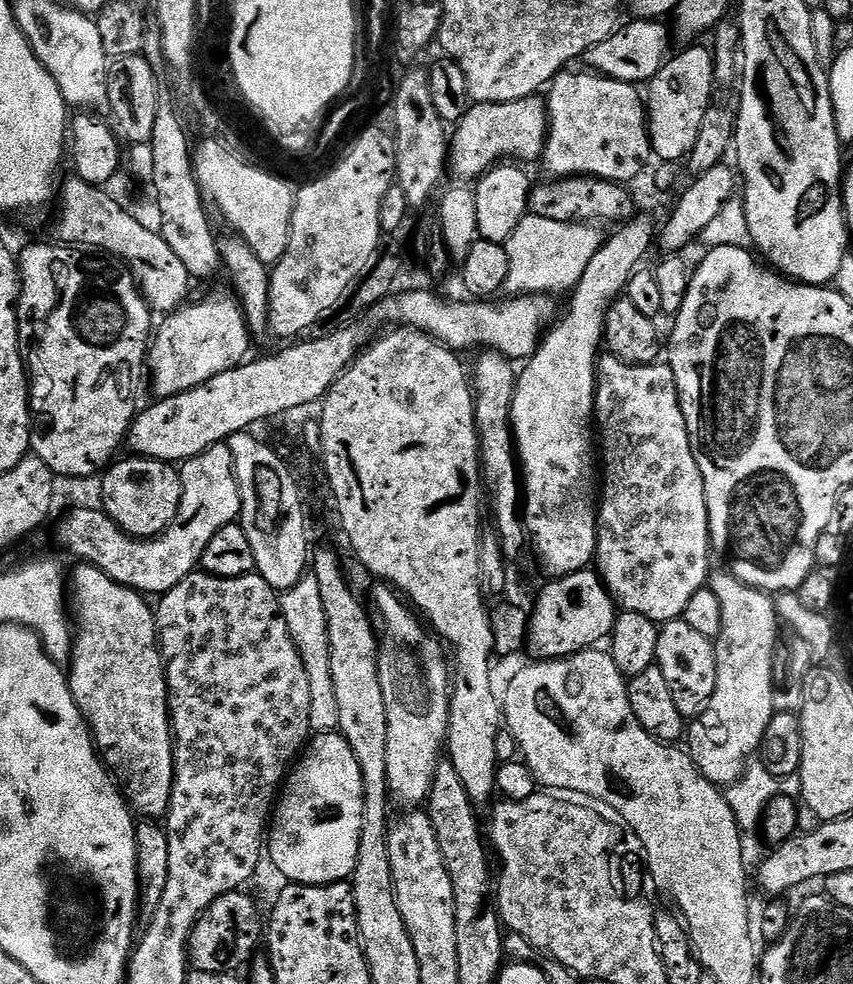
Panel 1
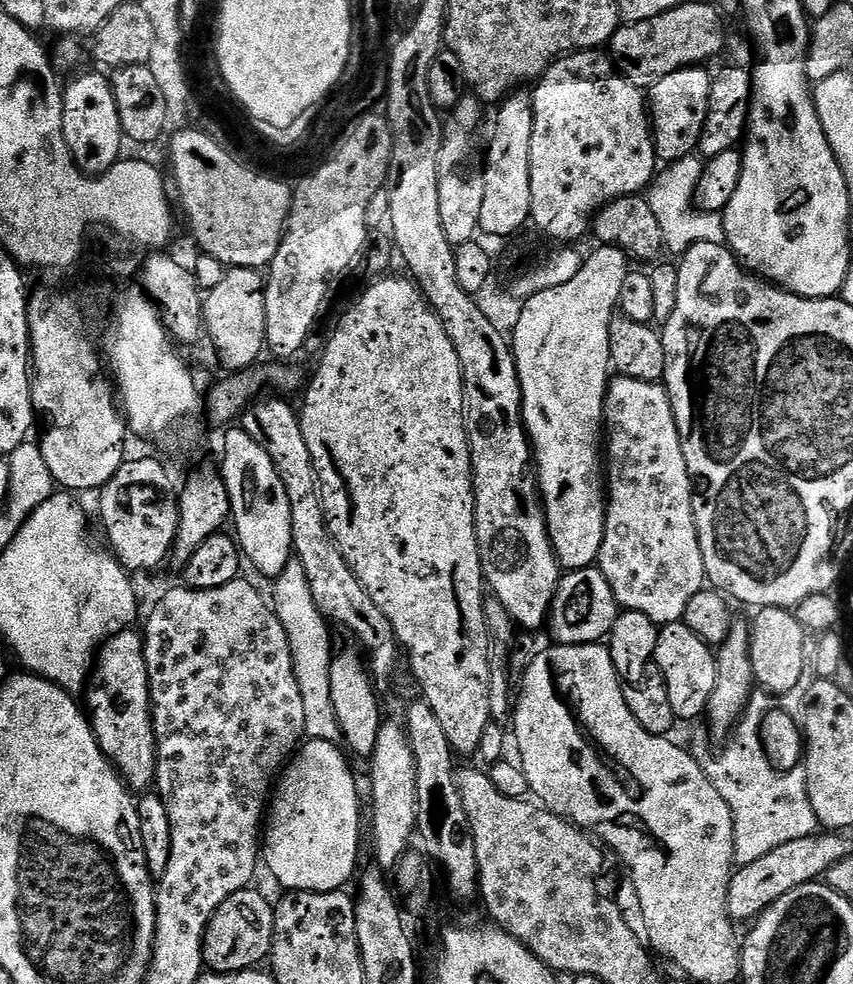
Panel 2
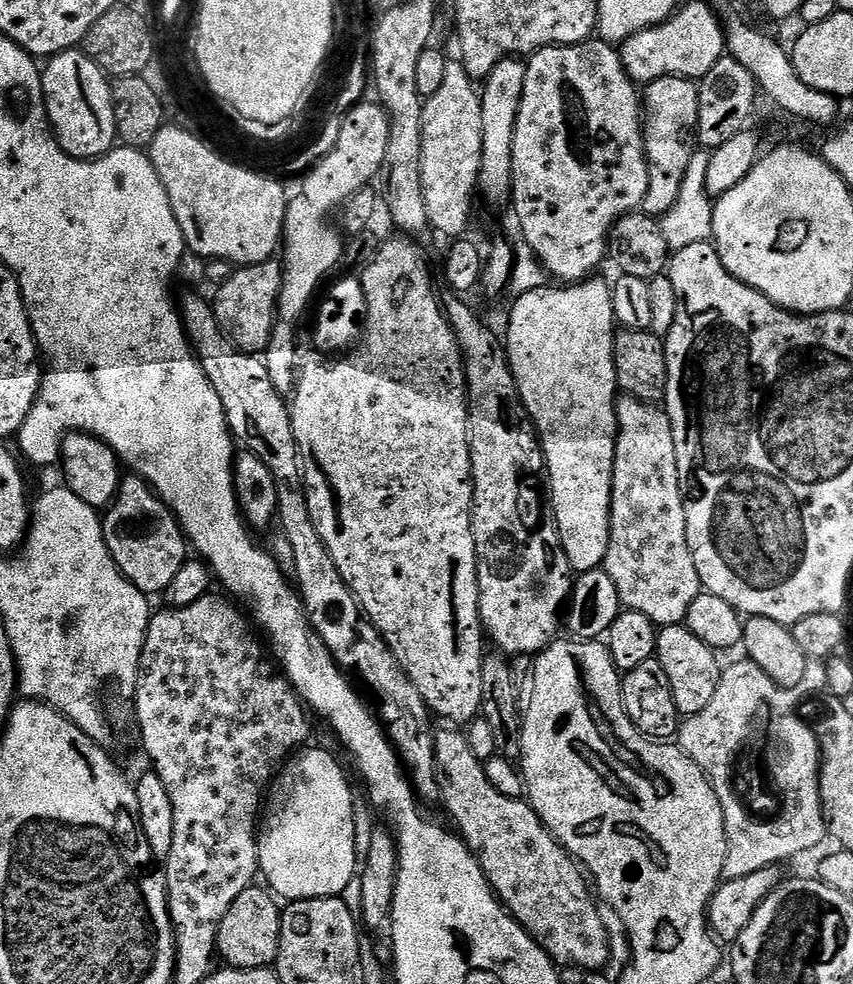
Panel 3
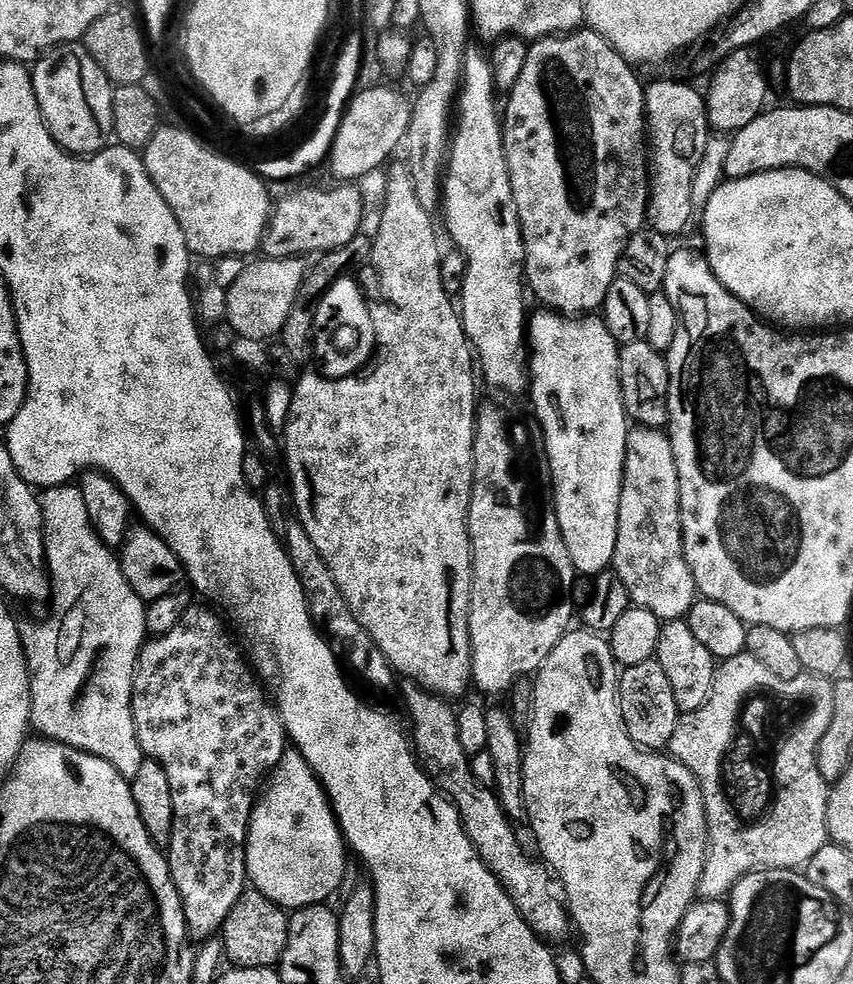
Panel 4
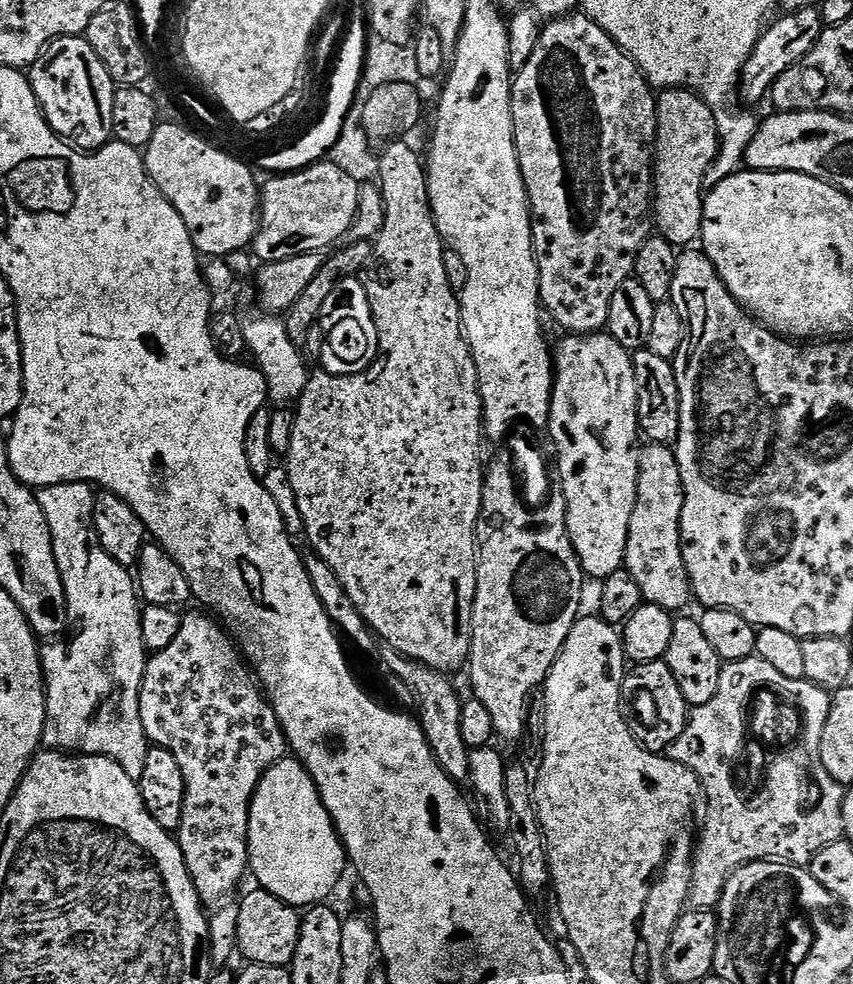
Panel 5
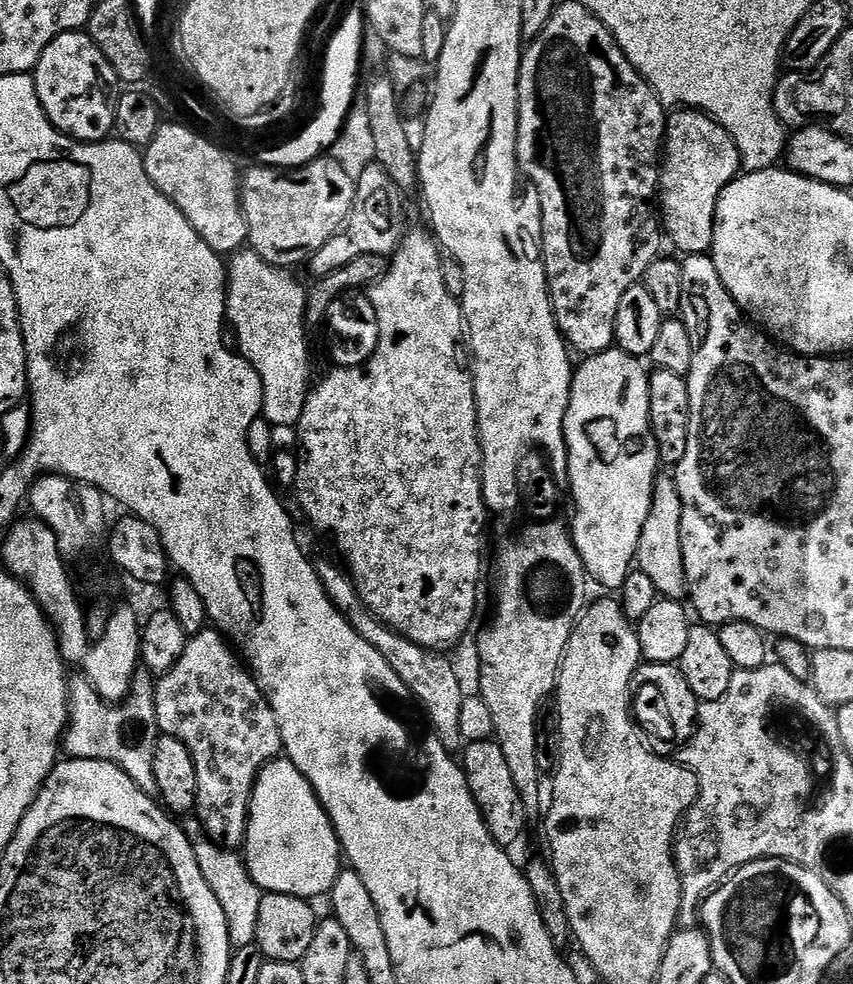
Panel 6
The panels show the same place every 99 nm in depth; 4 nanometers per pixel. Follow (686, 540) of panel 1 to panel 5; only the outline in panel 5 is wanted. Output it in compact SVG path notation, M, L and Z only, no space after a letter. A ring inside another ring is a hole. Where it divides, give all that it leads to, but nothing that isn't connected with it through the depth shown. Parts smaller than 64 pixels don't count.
M649 443L639 449L640 469L636 505L630 514L630 530L624 551L624 568L638 582L643 603L676 614L693 599L692 584L682 558L680 515L684 505L682 474L676 453L669 445Z

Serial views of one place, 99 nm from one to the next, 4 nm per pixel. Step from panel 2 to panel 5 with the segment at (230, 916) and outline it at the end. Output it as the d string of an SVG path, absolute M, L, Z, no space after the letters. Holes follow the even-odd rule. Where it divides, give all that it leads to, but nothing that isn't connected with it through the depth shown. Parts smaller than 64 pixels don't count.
M253 887L253 892L238 900L238 928L236 947L239 955L248 959L249 965L261 964L271 968L288 968L298 950L301 913L291 904L282 902L263 888Z

